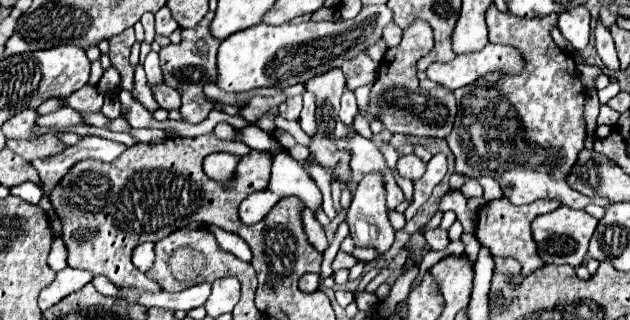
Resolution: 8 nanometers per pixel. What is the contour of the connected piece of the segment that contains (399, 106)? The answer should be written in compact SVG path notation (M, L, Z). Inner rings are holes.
M415 20L405 32L403 40L397 48L391 48L385 52L381 64L379 64L379 78L371 88L371 104L367 114L373 116L385 124L389 132L401 132L411 136L437 136L445 138L455 122L457 116L457 104L451 90L437 88L437 90L421 90L419 78L417 78L417 60L429 54L433 48L433 30L423 20Z

